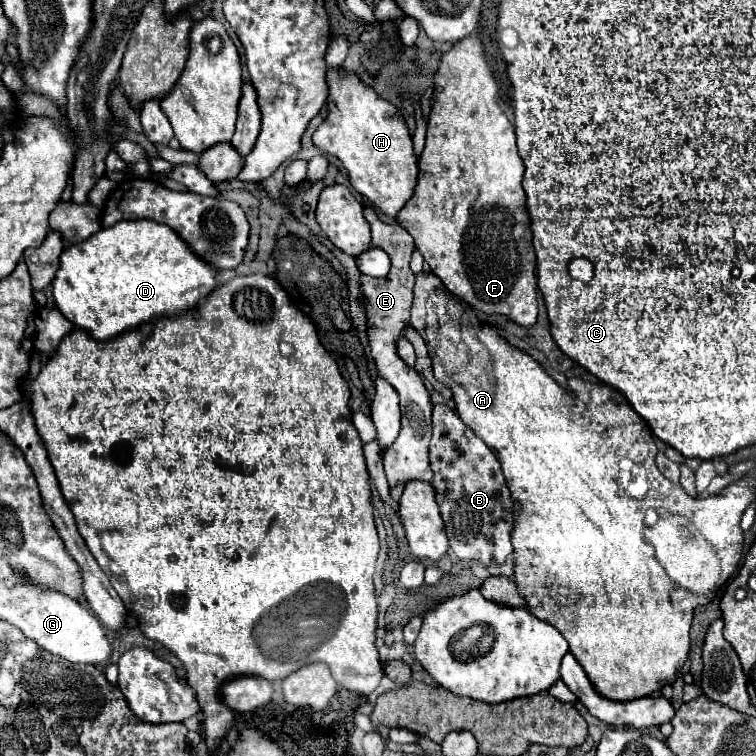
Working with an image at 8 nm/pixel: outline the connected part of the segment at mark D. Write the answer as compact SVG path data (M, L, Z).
M143 218L121 220L111 228L103 228L85 242L67 248L59 260L61 266L53 280L57 308L65 314L65 318L87 330L95 340L111 340L123 332L139 328L155 316L181 316L217 288L217 270L197 258L173 228Z

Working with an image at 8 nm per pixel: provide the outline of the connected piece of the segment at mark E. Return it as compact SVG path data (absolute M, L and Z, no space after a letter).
M365 208L365 218L371 224L373 234L373 246L383 248L391 258L391 272L385 278L373 278L373 276L359 276L363 302L361 308L367 316L367 336L371 346L371 356L375 358L375 370L379 378L385 378L399 394L401 400L401 432L397 440L385 450L383 454L383 466L389 480L389 486L395 488L401 482L409 480L433 480L433 472L429 468L429 440L431 440L431 396L425 388L421 376L405 366L401 356L397 354L397 338L405 334L405 328L409 326L409 314L411 314L411 300L413 300L413 286L415 276L409 268L415 244L407 230L403 230L399 224L385 224L377 218L377 214L371 208Z

